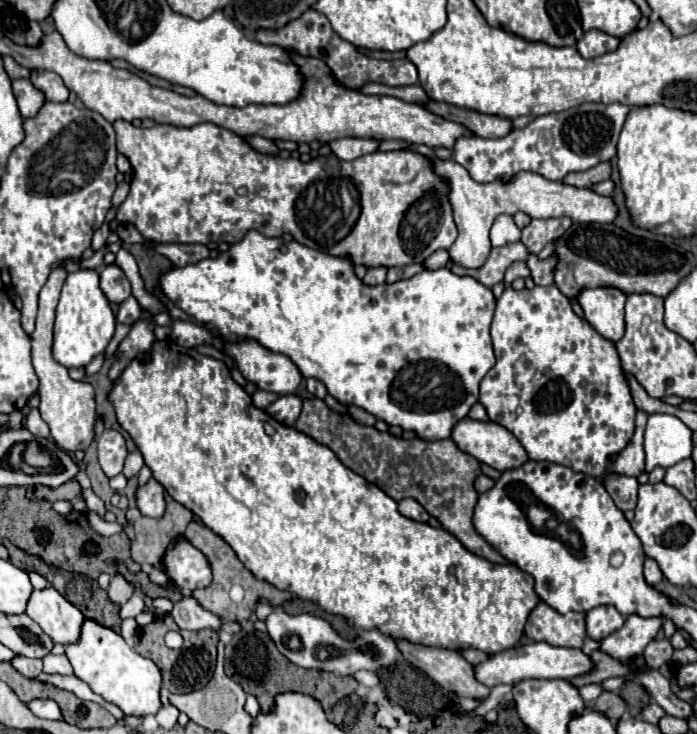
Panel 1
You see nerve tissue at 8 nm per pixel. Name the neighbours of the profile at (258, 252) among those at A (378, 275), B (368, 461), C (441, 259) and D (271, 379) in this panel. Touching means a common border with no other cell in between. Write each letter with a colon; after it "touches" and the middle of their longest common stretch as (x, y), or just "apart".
A: touches (371, 285)
B: touches (430, 440)
C: touches (435, 269)
D: touches (270, 350)

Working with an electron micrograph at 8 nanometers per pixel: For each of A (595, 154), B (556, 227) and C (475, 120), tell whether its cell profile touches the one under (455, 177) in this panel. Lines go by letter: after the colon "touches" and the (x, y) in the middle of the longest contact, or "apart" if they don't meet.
A: touches (502, 178)
B: touches (554, 217)
C: apart

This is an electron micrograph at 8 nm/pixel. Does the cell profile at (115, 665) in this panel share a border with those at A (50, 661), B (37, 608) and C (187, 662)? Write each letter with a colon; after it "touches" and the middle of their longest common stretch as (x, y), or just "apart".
A: touches (70, 663)
B: touches (79, 634)
C: touches (147, 658)

